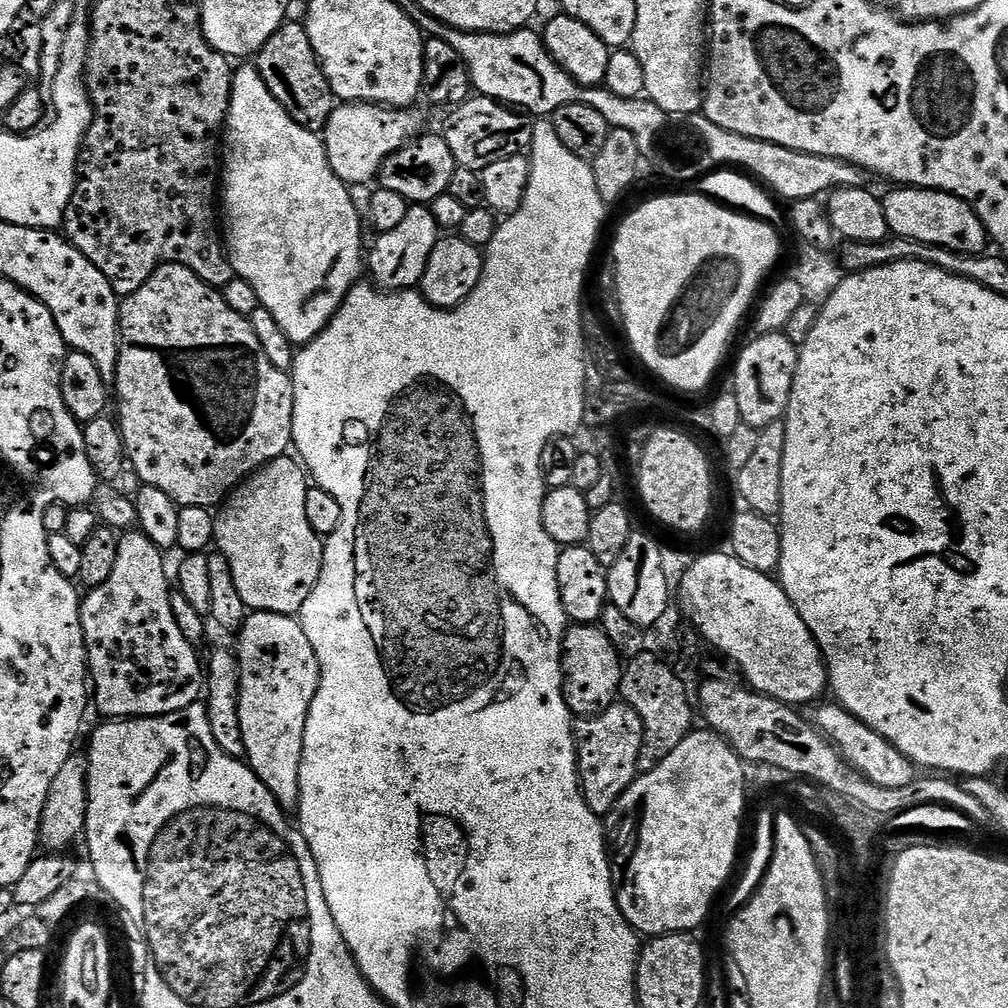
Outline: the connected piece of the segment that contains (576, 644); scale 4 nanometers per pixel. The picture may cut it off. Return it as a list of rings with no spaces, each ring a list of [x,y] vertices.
[[[572,624],[559,646],[560,675],[564,678],[564,701],[573,717],[602,714],[620,696],[622,657],[596,624]]]

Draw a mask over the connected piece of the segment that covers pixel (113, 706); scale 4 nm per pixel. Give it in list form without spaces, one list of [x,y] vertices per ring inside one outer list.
[[[139,530],[124,532],[118,542],[118,562],[114,562],[114,574],[102,582],[102,586],[87,589],[86,595],[80,602],[80,621],[82,622],[82,634],[84,635],[84,655],[86,657],[86,667],[90,677],[90,692],[94,697],[94,708],[101,712],[101,717],[115,718],[117,720],[131,720],[138,716],[165,716],[171,712],[176,712],[180,708],[185,708],[197,703],[200,697],[200,662],[196,658],[197,650],[194,644],[183,636],[174,618],[174,610],[170,610],[170,598],[173,589],[170,587],[170,572],[164,569],[165,553],[161,552],[146,534]]]

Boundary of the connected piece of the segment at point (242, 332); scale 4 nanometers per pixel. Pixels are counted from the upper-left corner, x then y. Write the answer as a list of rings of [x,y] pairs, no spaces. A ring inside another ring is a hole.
[[[181,264],[162,265],[134,295],[120,300],[120,353],[114,377],[114,400],[115,403],[116,400],[120,403],[118,423],[124,439],[124,455],[131,471],[133,468],[143,483],[158,486],[158,490],[170,494],[170,498],[174,498],[174,502],[181,508],[198,506],[215,509],[233,488],[251,476],[257,468],[285,455],[293,447],[294,386],[291,375],[278,370],[278,366],[266,358],[266,350],[262,350],[262,342],[258,342],[258,334],[254,334],[251,319],[242,314],[234,314],[234,310],[226,306],[223,291],[211,288],[206,281],[198,278],[198,274],[194,274],[194,270]]]

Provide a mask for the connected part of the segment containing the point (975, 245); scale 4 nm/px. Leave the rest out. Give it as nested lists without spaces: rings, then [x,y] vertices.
[[[896,186],[889,196],[883,197],[884,213],[888,223],[889,233],[901,240],[917,240],[930,246],[942,246],[946,250],[954,250],[963,256],[983,256],[989,251],[990,237],[986,226],[980,221],[980,216],[972,205],[949,192],[939,192],[936,188],[914,188],[911,186]]]

